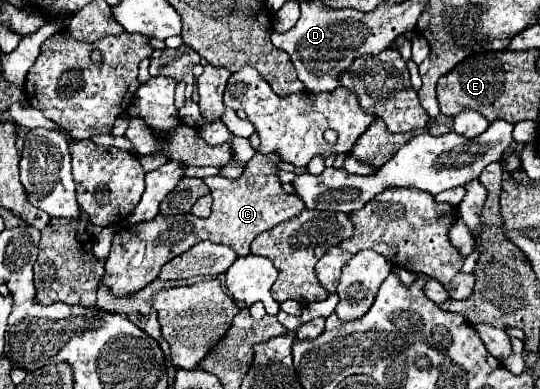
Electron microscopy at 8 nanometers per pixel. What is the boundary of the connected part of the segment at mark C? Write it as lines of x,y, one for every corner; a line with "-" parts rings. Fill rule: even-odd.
256,153
250,161
244,173
238,179
226,179
222,175
216,177
204,177
208,183
210,195
214,199
212,213
208,219
194,217
192,213
186,215
156,215
152,221
140,223
140,225
128,225
122,231
114,235
110,255
106,259
106,273
100,279
100,285
108,287
112,293
126,297
132,293
138,293
144,289
152,279
158,277
160,269
172,261
174,257
188,251
192,245
200,241
214,241
214,243
226,243
234,247
238,255
250,253
250,243
256,235
272,229
274,225
288,221
296,217
304,203
290,193
284,193
280,187
276,169
280,159
276,153
262,155

